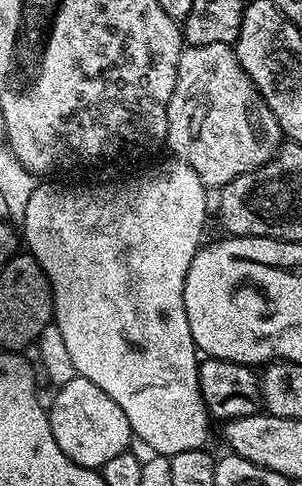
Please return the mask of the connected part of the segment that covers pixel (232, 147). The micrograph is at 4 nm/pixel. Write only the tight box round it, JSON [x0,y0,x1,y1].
[167,44,283,188]

